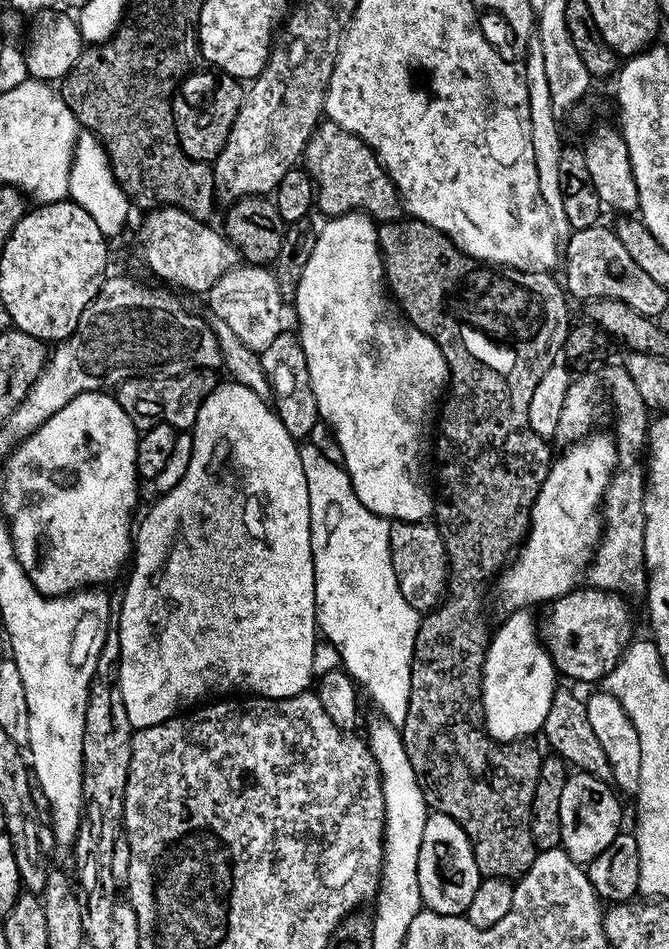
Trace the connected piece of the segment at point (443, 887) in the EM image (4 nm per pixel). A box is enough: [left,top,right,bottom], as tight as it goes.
[418,812,481,916]

